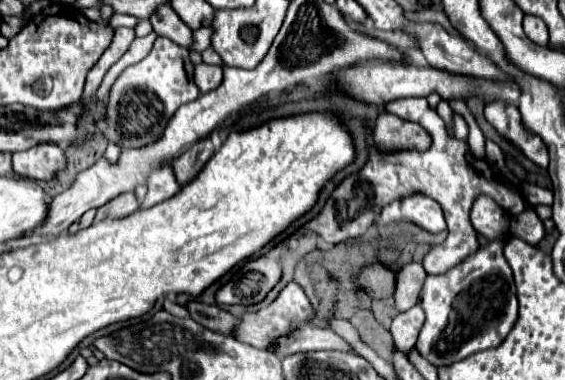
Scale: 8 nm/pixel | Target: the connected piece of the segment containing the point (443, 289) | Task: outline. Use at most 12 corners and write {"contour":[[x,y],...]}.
{"contour":[[500,240],[426,278],[418,350],[452,364],[518,318]]}

